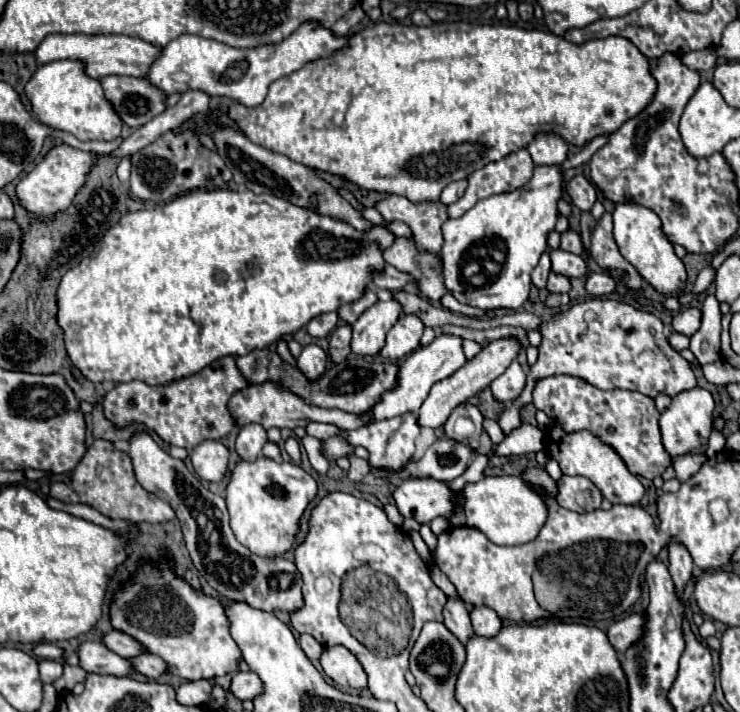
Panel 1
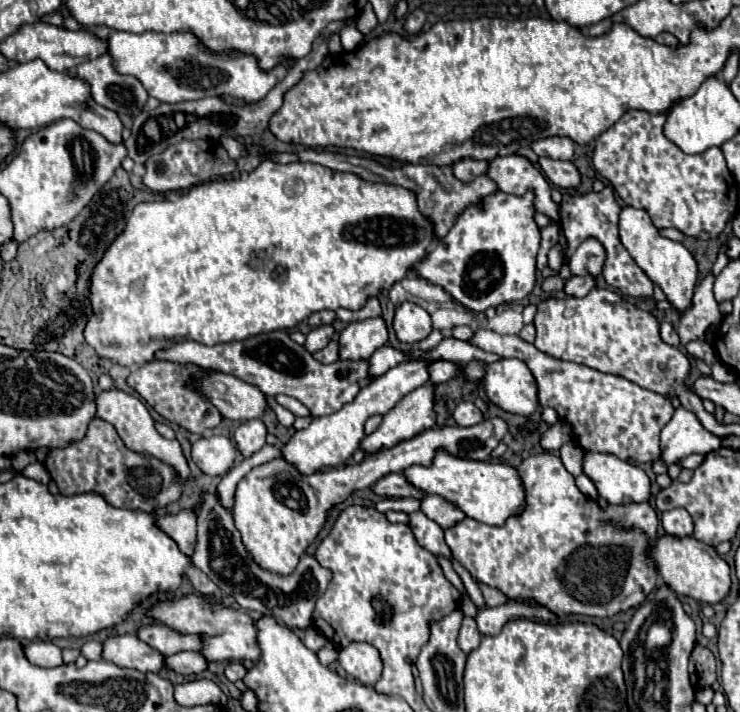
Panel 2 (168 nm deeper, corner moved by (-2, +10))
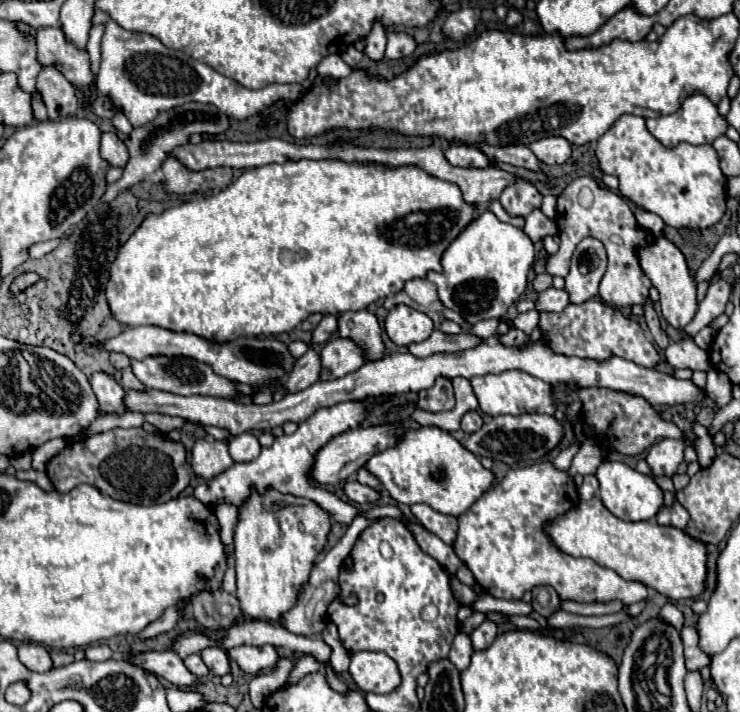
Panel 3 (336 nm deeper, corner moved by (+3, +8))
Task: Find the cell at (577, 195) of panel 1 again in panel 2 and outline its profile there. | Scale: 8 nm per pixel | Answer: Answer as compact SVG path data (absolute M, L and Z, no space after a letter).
M539 158L539 166L541 166L543 174L559 188L575 188L581 182L579 170L573 166L573 162Z

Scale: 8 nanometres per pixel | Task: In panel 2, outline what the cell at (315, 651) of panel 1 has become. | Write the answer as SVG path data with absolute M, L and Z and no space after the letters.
M327 644L325 648L321 648L321 650L317 652L317 658L321 660L323 666L331 666L331 664L337 660L337 656L339 656L339 648L335 648L333 644Z

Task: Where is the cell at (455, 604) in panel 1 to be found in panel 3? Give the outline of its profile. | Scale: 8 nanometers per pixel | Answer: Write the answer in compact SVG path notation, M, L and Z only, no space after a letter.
M458 632L456 638L454 638L454 642L452 642L448 658L456 664L458 670L464 670L468 666L468 662L470 662L472 652L474 652L474 648L472 648L470 636L466 632Z

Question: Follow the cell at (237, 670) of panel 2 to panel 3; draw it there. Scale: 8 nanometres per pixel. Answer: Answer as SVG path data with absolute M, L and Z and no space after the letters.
M208 648L204 650L204 654L200 654L202 660L206 662L206 666L210 668L210 672L218 674L218 676L224 676L224 674L230 674L230 662L228 662L228 656L224 650L220 648Z

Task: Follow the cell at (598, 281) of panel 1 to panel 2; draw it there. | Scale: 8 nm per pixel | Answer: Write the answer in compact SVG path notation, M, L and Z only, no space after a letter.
M571 276L571 278L565 282L563 290L565 290L565 294L569 294L569 296L573 296L573 298L581 298L581 296L585 296L593 286L595 286L595 278L591 278L591 276Z

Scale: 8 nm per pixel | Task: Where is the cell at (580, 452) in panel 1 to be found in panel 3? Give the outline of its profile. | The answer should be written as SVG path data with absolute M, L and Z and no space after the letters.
M602 460L602 464L598 466L598 470L594 472L594 476L598 478L600 484L600 500L602 504L618 518L622 520L650 520L652 516L656 516L658 508L662 506L662 490L656 486L656 482L650 476L640 474L638 470L632 470L630 466L622 464L622 462L614 462L614 460Z

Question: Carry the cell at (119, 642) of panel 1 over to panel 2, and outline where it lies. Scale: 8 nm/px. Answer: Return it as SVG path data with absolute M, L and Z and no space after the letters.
M153 624L147 628L139 628L137 636L149 644L151 648L163 652L165 656L177 654L177 652L197 652L203 648L203 636L201 634L179 634L177 630L163 626L163 624Z

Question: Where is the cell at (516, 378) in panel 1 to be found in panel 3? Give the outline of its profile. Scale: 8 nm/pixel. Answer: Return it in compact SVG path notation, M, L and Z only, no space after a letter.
M506 370L500 374L484 374L470 378L470 384L474 388L474 394L480 402L482 412L490 416L498 414L524 414L524 412L540 412L540 414L554 414L556 404L552 402L552 388L546 382L540 382L540 378L532 378L530 374L524 374L522 370Z

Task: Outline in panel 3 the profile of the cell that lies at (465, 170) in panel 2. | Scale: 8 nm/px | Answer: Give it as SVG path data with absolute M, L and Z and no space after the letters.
M450 144L450 146L446 146L444 156L452 166L460 166L460 168L488 168L494 164L482 150L478 150L474 146Z

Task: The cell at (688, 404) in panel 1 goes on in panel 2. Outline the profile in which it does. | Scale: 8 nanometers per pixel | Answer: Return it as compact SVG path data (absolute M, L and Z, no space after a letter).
M679 406L661 430L661 460L669 466L691 454L709 454L721 448L721 440L707 432L697 416Z

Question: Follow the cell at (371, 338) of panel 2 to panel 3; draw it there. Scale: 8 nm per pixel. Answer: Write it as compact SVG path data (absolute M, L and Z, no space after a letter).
M334 338L328 344L324 344L322 352L322 380L336 380L350 372L356 372L364 362L364 348L358 346L350 338Z

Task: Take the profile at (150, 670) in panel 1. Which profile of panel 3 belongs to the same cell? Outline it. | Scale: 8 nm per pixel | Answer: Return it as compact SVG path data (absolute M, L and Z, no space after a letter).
M198 654L188 656L184 662L186 662L186 668L188 668L196 678L204 678L204 676L208 674L208 668L206 668L204 660L202 660Z

